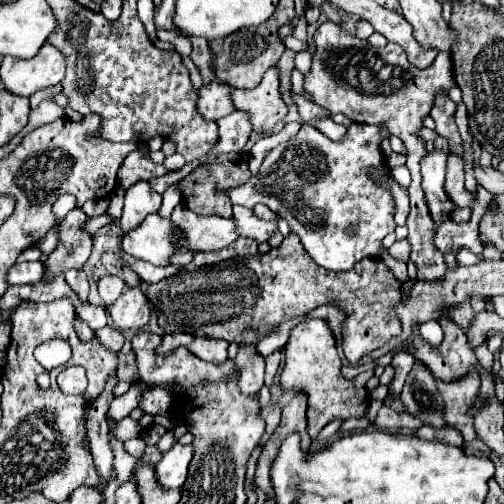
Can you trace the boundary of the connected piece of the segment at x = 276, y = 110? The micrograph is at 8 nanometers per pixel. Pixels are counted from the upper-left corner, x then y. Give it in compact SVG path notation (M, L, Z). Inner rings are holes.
M271 67L255 89L233 89L235 109L249 115L253 133L271 133L271 129L285 117L287 105L279 95L279 71Z

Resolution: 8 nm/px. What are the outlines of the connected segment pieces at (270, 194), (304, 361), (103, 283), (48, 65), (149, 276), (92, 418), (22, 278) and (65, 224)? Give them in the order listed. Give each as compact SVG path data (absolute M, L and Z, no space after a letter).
M303 123L295 139L275 147L275 169L271 173L257 173L247 183L229 189L227 195L233 205L243 205L247 209L253 209L257 203L267 205L279 217L287 219L291 231L299 235L307 253L319 267L329 271L349 271L357 261L365 257L379 257L383 237L395 229L393 197L389 191L369 179L369 169L385 163L379 149L381 141L381 125L353 123L347 135L335 143L323 137L323 133L319 133L315 127Z
M307 319L291 331L289 343L285 345L285 367L281 373L281 385L285 389L303 389L309 395L307 409L307 433L317 437L319 431L333 419L363 417L369 407L369 395L365 391L365 379L347 381L341 375L341 357L335 347L335 337L323 319Z
M107 275L107 277L99 279L97 287L99 287L99 295L101 295L101 299L109 305L109 303L113 303L113 301L123 293L125 283L123 283L123 279L119 279L119 277L111 277L111 275Z
M45 43L31 59L3 57L1 81L13 95L33 95L41 89L61 83L65 77L65 59L59 49Z
M123 253L123 257L125 257L127 264L143 282L157 283L167 277L176 275L180 269L180 267L177 266L168 266L166 268L158 267L149 262L143 262L138 259L131 258L131 256L126 253Z
M111 377L103 389L103 393L91 403L91 407L85 411L85 429L89 437L89 449L99 473L101 483L107 481L113 473L113 451L109 445L109 427L105 421L105 413L109 407L109 401L113 399L111 391L117 385L117 377Z
M15 263L7 273L9 285L37 283L43 277L43 263Z
M79 209L73 213L75 217L65 217L59 225L59 245L49 255L47 279L73 267L81 269L91 255L91 237L81 231L81 225L87 221L87 217Z

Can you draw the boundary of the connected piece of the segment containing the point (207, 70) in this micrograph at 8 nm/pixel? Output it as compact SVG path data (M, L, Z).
M189 37L191 43L193 43L193 53L191 53L191 59L193 63L201 69L201 75L203 75L203 81L209 83L215 79L213 75L213 55L211 55L211 49L209 49L209 43L205 39L199 39L199 37Z

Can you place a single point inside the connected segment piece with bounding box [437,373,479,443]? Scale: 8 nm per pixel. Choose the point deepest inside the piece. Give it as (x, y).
(459, 396)

